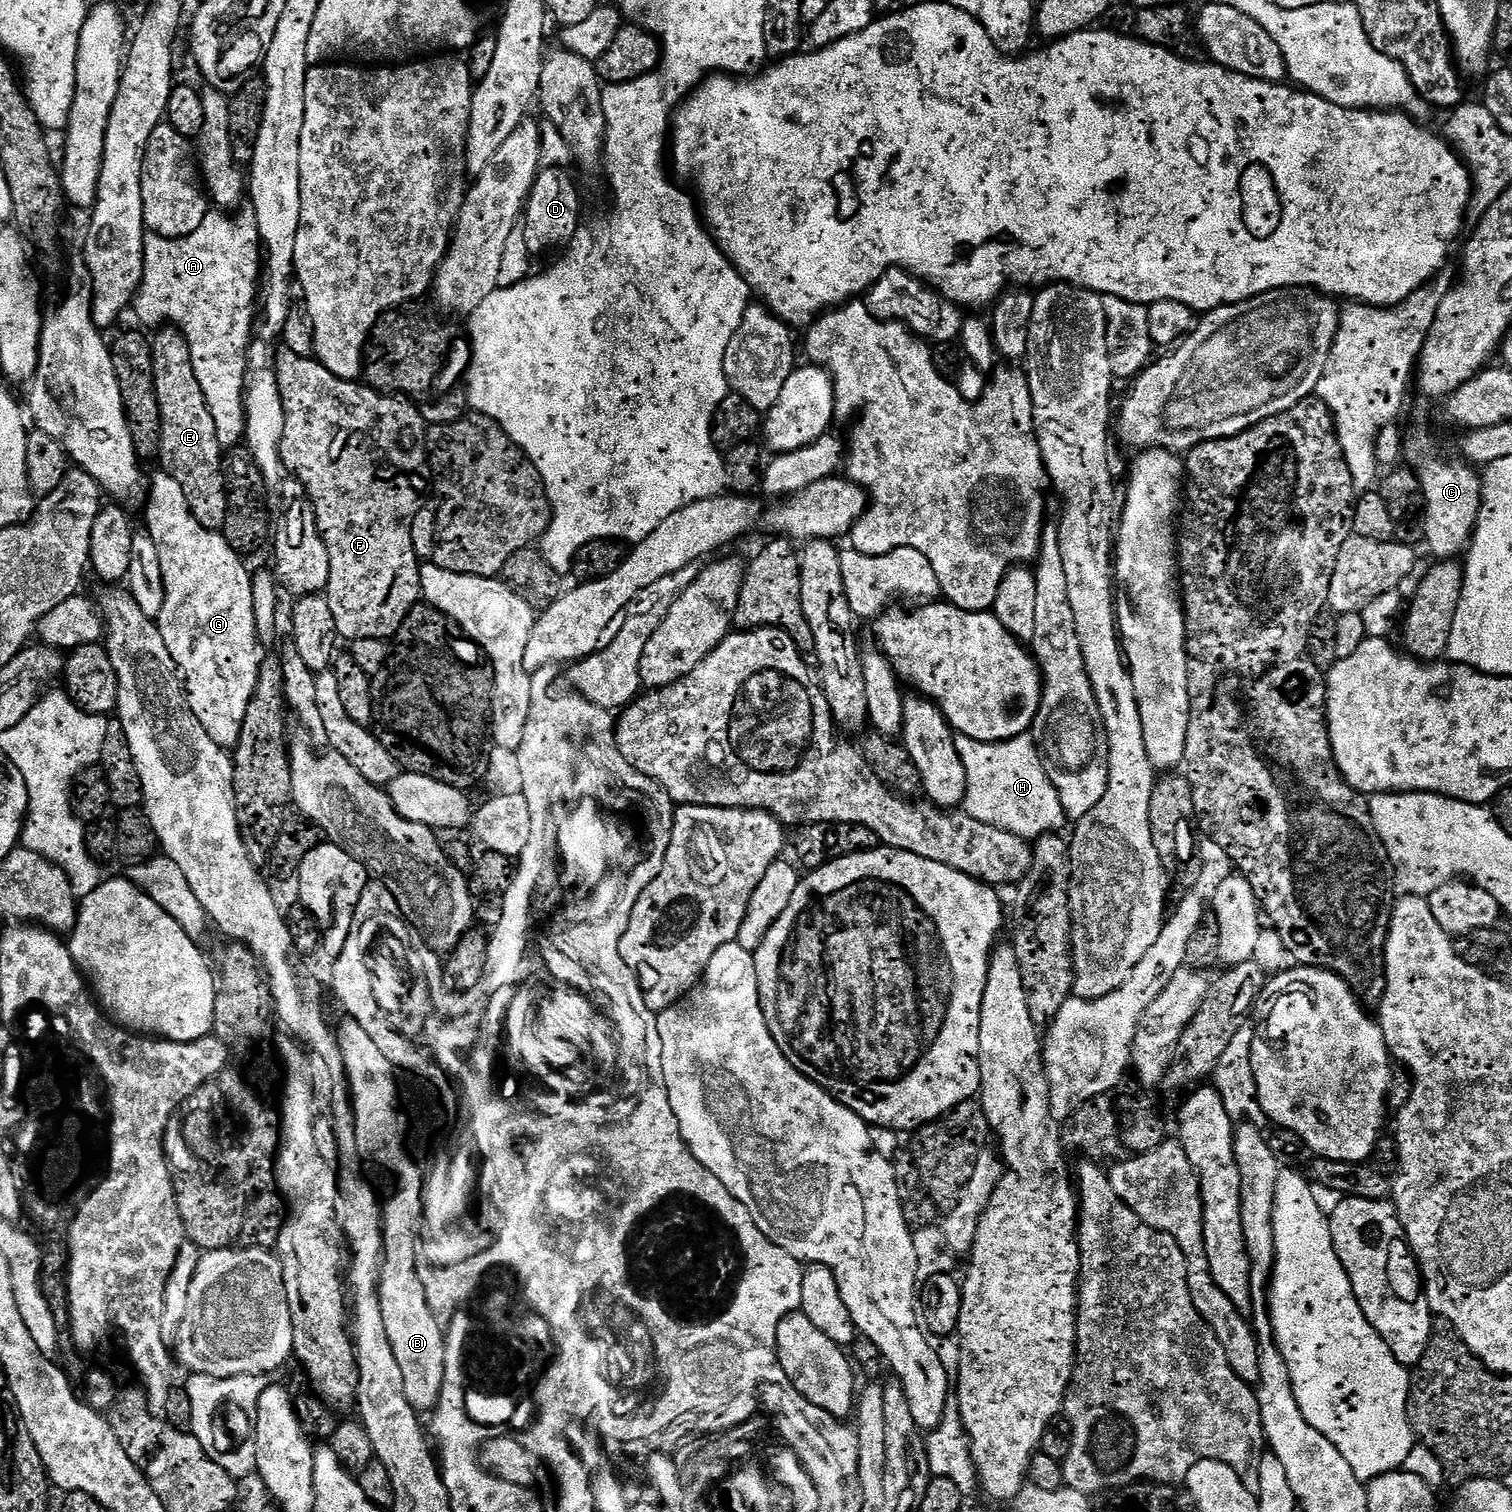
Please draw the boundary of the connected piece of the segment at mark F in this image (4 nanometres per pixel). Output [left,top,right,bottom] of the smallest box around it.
[274,347,430,642]

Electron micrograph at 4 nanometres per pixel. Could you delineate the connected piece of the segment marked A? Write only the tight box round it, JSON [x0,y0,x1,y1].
[134,207,262,450]

